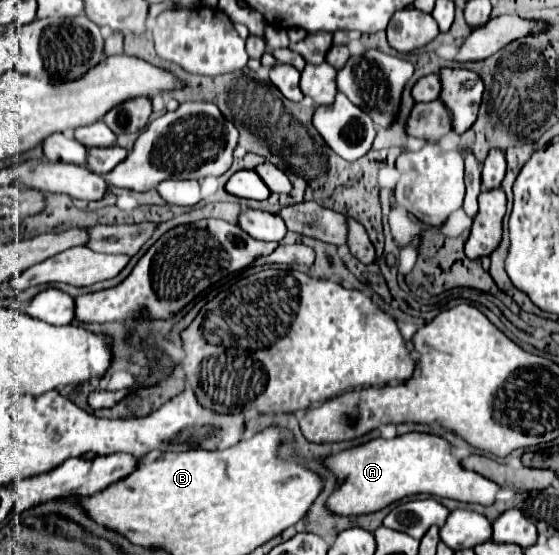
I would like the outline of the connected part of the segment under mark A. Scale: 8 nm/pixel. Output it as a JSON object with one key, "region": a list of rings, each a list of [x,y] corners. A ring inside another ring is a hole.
{"region":[[[403,434],[393,440],[375,438],[361,446],[343,450],[323,458],[329,472],[335,474],[339,486],[327,498],[327,510],[337,516],[359,516],[377,512],[405,496],[431,494],[467,504],[489,506],[499,492],[499,486],[475,472],[461,470],[459,460],[451,456],[451,446],[433,434]]]}

